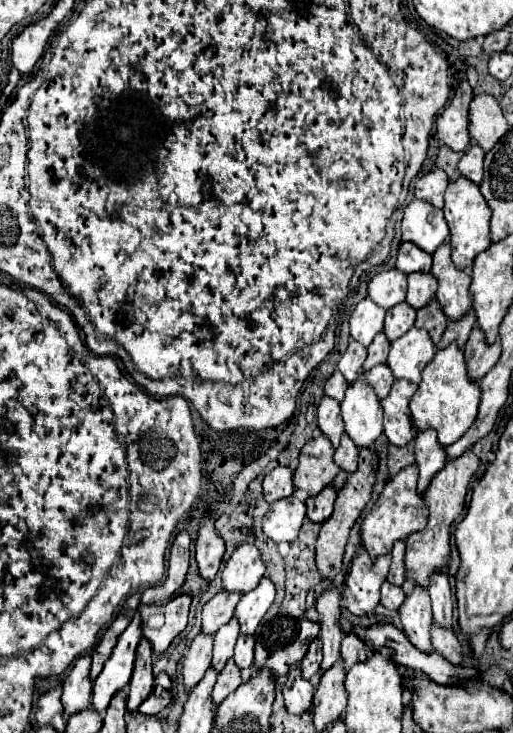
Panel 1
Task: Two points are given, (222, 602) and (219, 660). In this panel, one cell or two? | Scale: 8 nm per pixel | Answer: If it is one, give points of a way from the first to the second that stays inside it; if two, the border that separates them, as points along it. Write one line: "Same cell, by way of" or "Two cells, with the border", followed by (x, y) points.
Two cells, with the border (214, 634), (223, 625), (225, 625), (225, 623), (229, 623), (229, 621), (234, 616)

